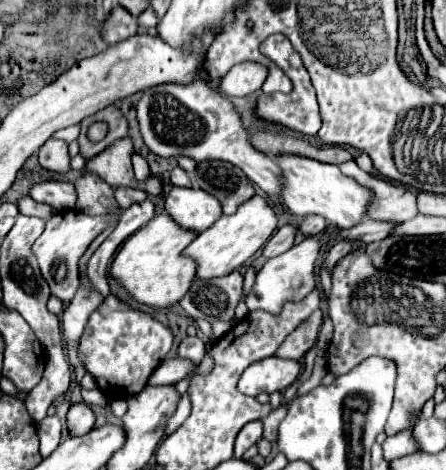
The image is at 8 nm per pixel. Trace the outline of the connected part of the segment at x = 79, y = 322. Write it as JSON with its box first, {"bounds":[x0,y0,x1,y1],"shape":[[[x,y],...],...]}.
{"bounds":[61,280,103,344],"shape":[[[83,280],[81,288],[77,290],[75,298],[71,300],[71,304],[65,308],[63,316],[61,316],[61,326],[63,326],[63,338],[67,344],[71,342],[79,342],[83,328],[91,316],[93,310],[99,308],[103,296],[95,294],[89,290],[89,284]]]}

